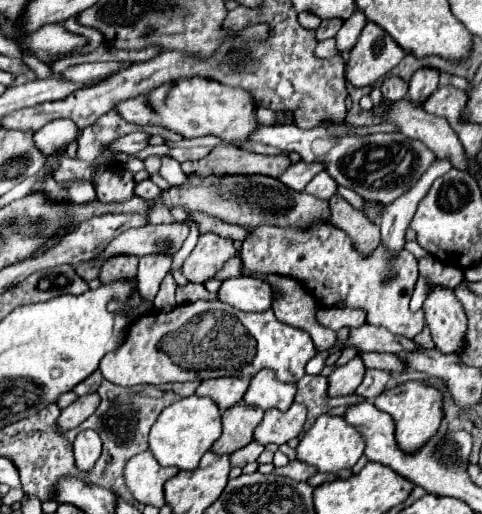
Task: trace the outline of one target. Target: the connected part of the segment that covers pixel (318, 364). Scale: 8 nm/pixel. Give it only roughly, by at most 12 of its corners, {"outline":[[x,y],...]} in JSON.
{"outline":[[332,348],[316,354],[306,364],[306,374],[318,374],[324,368]]}

